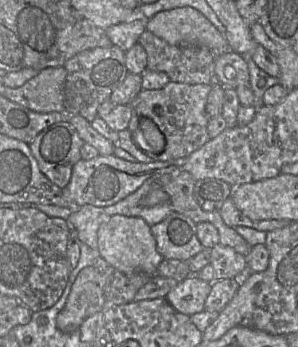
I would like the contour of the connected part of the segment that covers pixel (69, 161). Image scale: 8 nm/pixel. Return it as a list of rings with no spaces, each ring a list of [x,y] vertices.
[[[65,120],[41,131],[29,147],[41,172],[63,189],[70,182],[74,165],[81,160],[84,144],[73,125]]]

